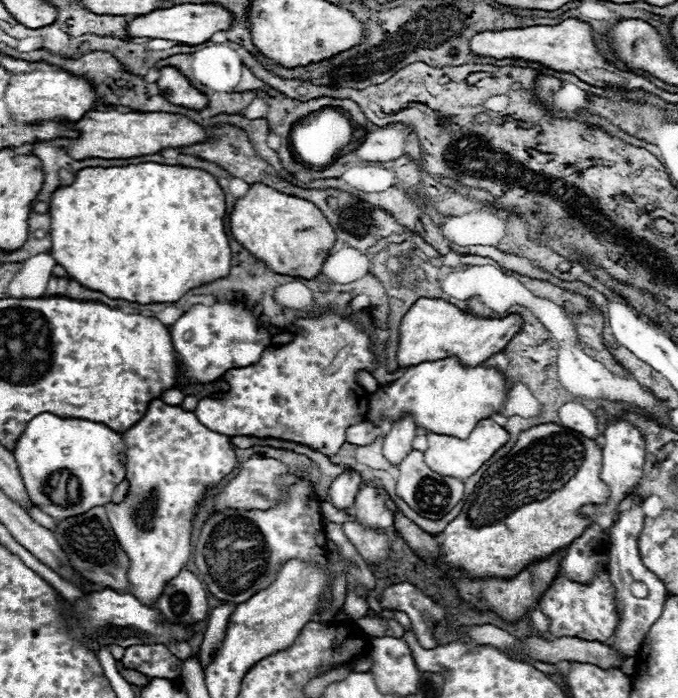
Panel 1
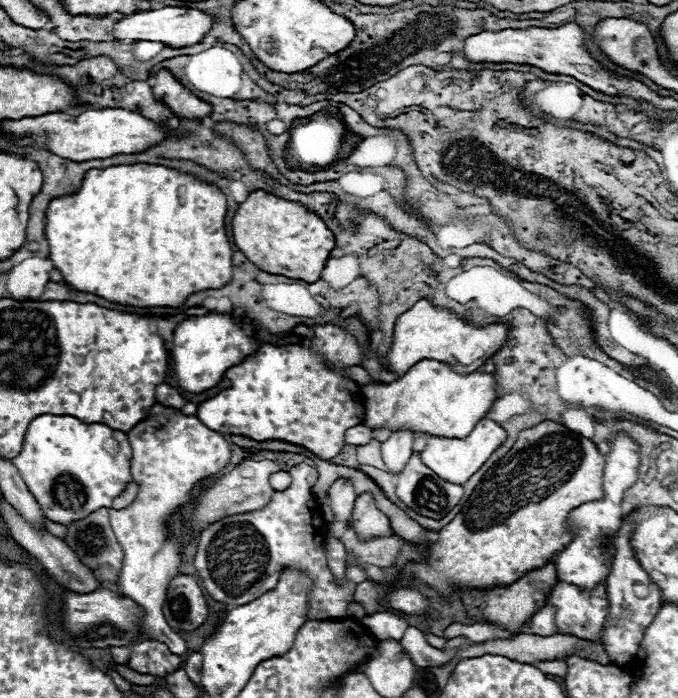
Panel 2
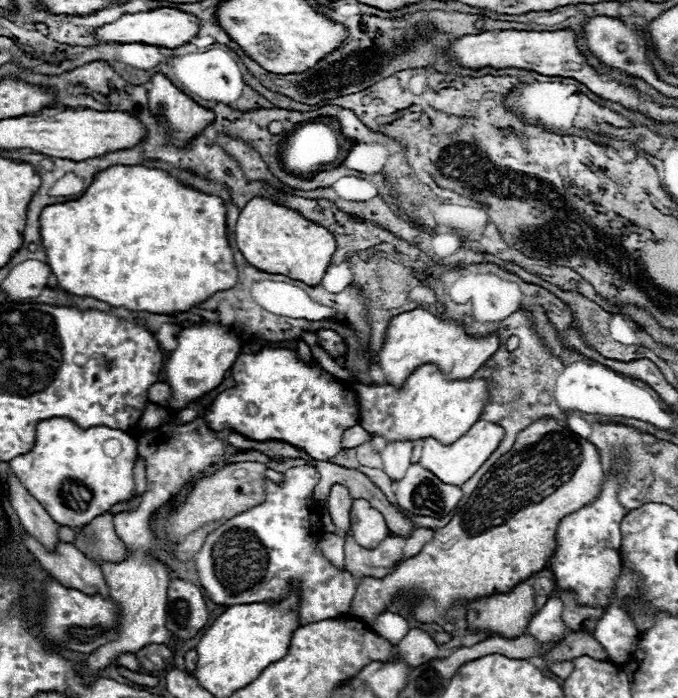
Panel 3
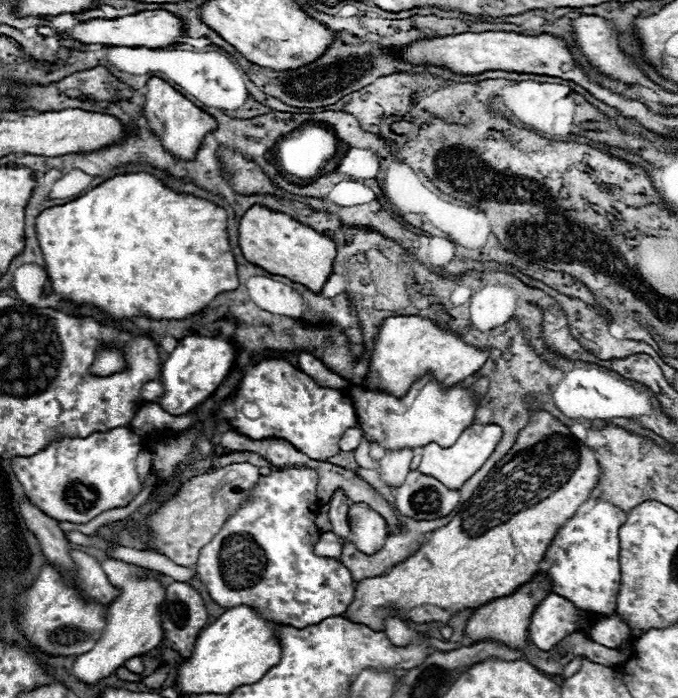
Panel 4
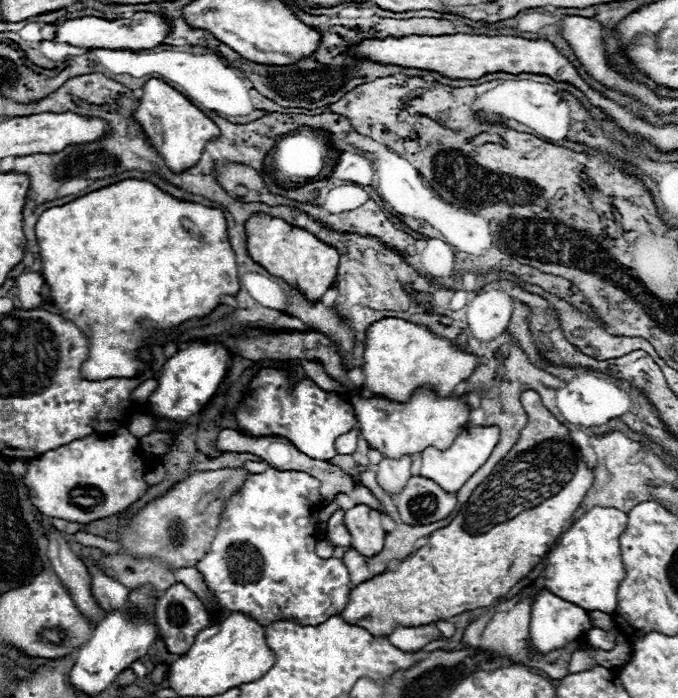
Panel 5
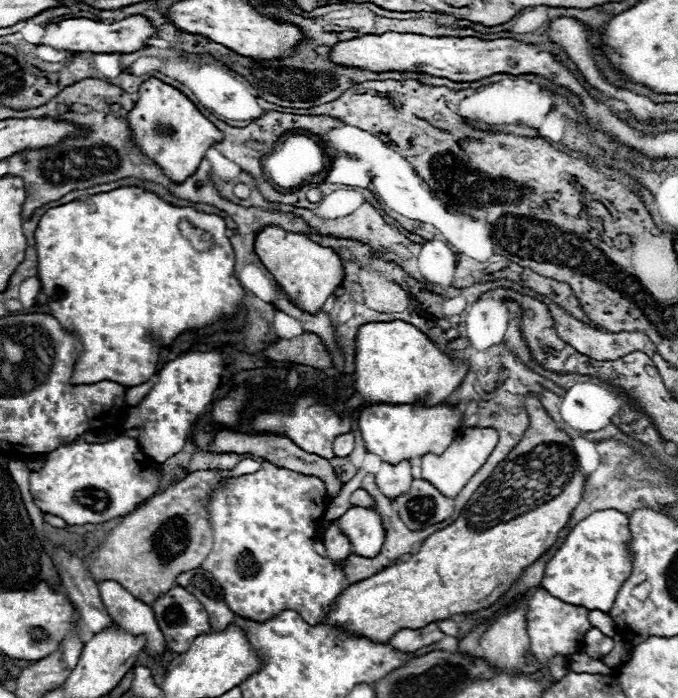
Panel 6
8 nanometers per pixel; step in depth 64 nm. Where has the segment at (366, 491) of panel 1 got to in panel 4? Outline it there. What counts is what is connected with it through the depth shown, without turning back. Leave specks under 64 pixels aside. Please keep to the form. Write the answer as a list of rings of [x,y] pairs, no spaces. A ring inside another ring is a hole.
[[[364,502],[352,504],[348,508],[348,526],[354,534],[354,546],[364,554],[374,554],[380,550],[388,536],[384,518]]]

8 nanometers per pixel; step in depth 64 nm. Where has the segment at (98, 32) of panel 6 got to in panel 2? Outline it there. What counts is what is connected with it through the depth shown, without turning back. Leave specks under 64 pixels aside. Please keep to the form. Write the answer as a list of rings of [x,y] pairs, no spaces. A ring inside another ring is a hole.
[[[166,6],[158,10],[148,10],[148,12],[134,12],[126,16],[124,20],[114,24],[112,34],[114,34],[114,40],[150,40],[150,42],[162,42],[164,46],[170,46],[170,48],[182,48],[182,46],[192,46],[200,42],[210,30],[210,24],[212,24],[212,18],[200,10]]]

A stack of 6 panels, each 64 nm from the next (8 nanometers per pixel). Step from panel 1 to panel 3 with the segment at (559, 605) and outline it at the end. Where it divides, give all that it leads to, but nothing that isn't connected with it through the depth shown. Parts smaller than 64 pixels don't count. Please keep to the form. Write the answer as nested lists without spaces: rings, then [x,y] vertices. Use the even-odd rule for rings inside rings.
[[[556,592],[558,598],[564,598],[564,622],[572,626],[572,632],[588,632],[596,628],[596,622],[602,618],[602,608],[590,608],[590,606],[578,606],[574,596],[570,592]]]

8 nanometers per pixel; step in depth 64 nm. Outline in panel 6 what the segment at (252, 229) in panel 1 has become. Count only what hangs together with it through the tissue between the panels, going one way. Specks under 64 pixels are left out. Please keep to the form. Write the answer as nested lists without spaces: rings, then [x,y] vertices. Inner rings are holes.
[[[270,226],[256,236],[254,250],[268,272],[274,276],[276,284],[284,290],[288,300],[308,314],[320,312],[328,296],[334,296],[334,292],[342,286],[344,266],[340,262],[340,256],[330,248],[314,244],[304,234],[284,232],[276,226]]]

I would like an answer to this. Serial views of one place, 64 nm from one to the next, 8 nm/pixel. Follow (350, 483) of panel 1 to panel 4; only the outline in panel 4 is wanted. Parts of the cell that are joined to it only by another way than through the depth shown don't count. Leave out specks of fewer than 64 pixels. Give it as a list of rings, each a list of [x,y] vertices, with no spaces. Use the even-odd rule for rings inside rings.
[[[336,490],[336,494],[330,500],[330,524],[332,524],[332,532],[348,542],[350,538],[350,526],[348,526],[348,506],[344,504],[344,492]]]

